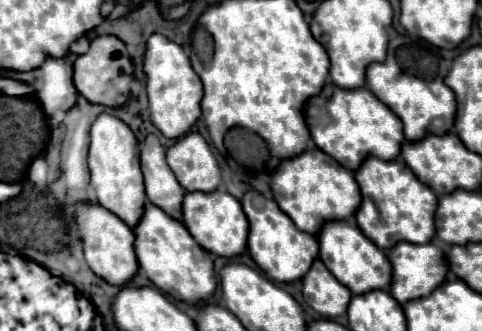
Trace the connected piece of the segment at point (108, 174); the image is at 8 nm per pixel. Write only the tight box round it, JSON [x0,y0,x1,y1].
[87,113,147,229]

